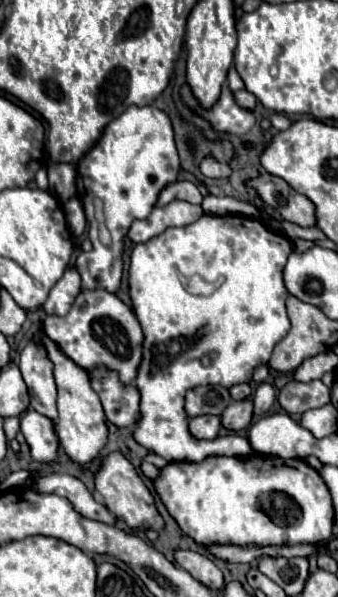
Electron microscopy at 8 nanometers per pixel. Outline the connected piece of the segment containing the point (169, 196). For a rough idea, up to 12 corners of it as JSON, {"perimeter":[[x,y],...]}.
{"perimeter":[[190,182],[168,184],[156,206],[172,200],[200,204],[200,190]]}

